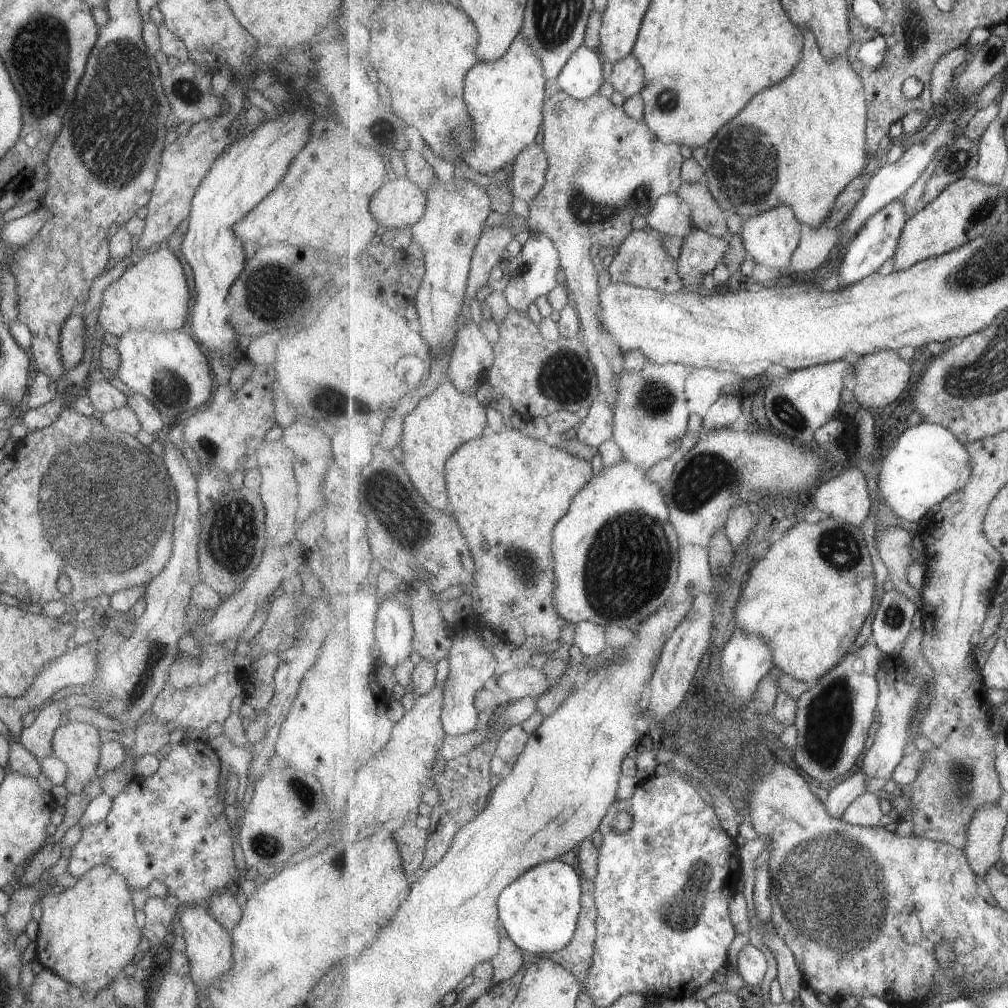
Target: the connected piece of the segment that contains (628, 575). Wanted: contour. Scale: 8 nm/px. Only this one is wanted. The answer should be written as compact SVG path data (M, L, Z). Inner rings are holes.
M627 459L618 462L610 467L603 467L585 485L579 494L573 499L569 512L557 523L554 530L553 552L556 560L556 607L570 624L578 625L581 621L591 621L599 626L627 627L633 630L641 621L645 620L653 612L656 613L663 604L667 602L667 598L673 594L677 581L679 580L680 569L680 536L675 530L673 523L670 521L670 508L666 501L664 493L664 482L653 482L648 479L648 470L637 463L628 461Z

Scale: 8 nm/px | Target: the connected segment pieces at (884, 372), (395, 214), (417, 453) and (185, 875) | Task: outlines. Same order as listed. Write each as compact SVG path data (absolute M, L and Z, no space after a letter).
M885 349L859 358L855 365L854 395L867 407L893 404L911 382L911 364L899 358L896 350Z
M390 175L374 194L370 209L382 229L413 228L424 217L428 193L407 175Z
M445 378L403 420L401 461L409 474L413 474L413 482L425 500L437 510L450 511L446 478L449 458L467 441L479 438L489 431L485 407L475 395L461 392L451 380Z
M192 740L190 743L167 743L162 749L159 749L156 754L156 758L159 760L157 771L148 777L134 778L133 781L127 783L115 798L112 798L112 804L110 810L103 820L87 825L80 832L79 840L70 847L70 857L68 858L67 872L71 876L79 878L82 874L85 874L87 870L92 869L93 866L107 865L113 870L116 870L127 883L130 890L136 890L131 888L142 888L140 890L145 892L145 887L152 881L162 882L167 887L167 895L164 897L147 896L142 911L145 915L144 927L141 930L142 935L150 942L150 946L159 946L165 938L169 940L171 926L174 923L174 914L179 913L182 908L187 905L205 905L209 898L223 890L236 889L242 872L235 867L233 861L233 841L230 835L229 824L227 818L223 812L225 804L219 799L219 757L216 755L215 748L211 747L209 743L196 745L196 741Z

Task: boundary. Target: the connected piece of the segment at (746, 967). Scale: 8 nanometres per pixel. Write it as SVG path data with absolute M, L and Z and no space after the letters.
M755 940L750 941L740 950L737 964L745 985L751 988L758 987L763 982L765 974L769 972L767 956L759 949L759 944Z

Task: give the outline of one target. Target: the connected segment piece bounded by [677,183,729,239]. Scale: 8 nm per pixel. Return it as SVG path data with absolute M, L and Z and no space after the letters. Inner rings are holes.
M682 183L677 193L689 207L697 227L721 239L728 236L728 212L721 208L707 184Z

